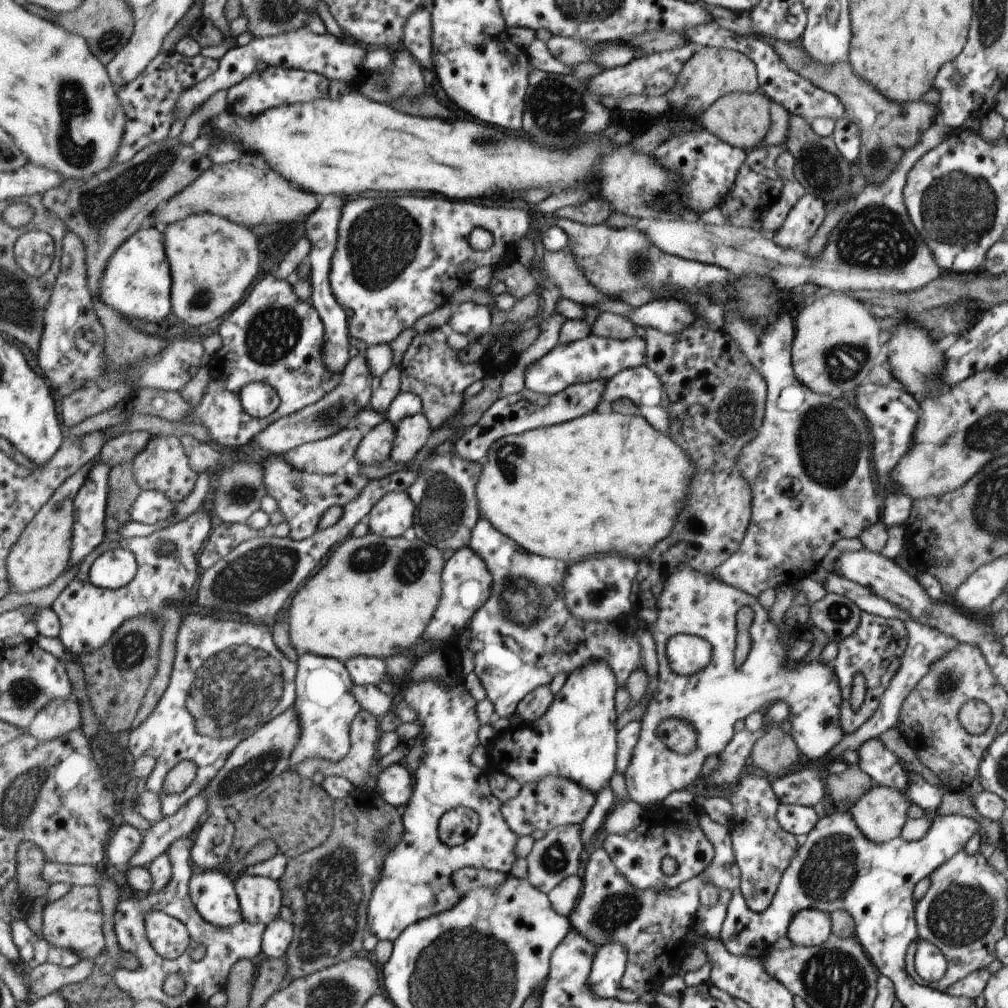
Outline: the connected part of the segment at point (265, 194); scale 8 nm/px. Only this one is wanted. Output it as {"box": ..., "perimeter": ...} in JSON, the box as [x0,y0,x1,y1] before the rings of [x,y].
{"box":[150,162,321,228],"perimeter":[[[233,162],[214,164],[193,184],[157,208],[151,214],[150,220],[155,227],[164,228],[193,214],[206,212],[226,217],[227,220],[235,221],[247,228],[295,221],[302,224],[320,207],[319,204],[321,203],[313,194],[295,188],[269,166],[261,168],[251,162]]]}

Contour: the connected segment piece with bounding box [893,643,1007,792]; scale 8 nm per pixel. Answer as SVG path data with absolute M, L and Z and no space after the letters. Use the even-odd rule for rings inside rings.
M958 643L951 652L935 660L907 694L893 728L903 736L917 760L939 778L944 792L963 791L978 775L979 760L996 737L995 728L1003 718L1005 704L1006 689L995 680L982 651L975 645ZM967 700L985 702L993 714L993 724L979 736L967 734L959 724L957 713Z

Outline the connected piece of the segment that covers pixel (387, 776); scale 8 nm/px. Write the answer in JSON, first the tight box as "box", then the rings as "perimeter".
{"box":[373,763,412,808],"perimeter":[[[393,763],[379,770],[373,788],[393,808],[404,807],[411,796],[412,777],[406,766]]]}

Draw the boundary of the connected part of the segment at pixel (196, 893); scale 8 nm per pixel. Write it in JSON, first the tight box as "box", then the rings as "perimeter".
{"box":[191,871,245,928],"perimeter":[[[203,871],[192,875],[191,898],[203,918],[217,928],[233,928],[245,921],[235,886],[235,876],[229,871]]]}

